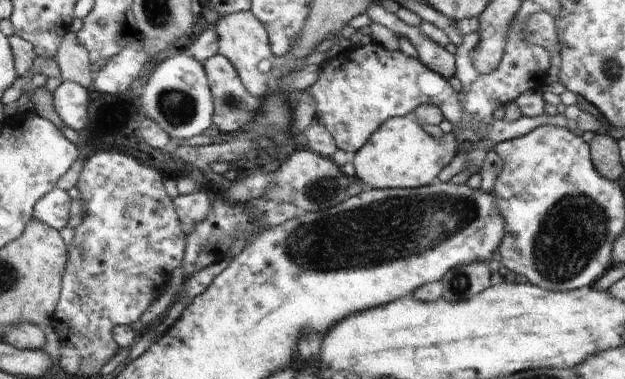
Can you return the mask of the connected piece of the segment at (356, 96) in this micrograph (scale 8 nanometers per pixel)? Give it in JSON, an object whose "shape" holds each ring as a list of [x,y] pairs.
{"shape":[[[376,42],[368,45],[350,47],[348,50],[334,56],[330,61],[321,65],[318,81],[306,89],[315,100],[317,121],[332,135],[335,145],[345,152],[357,154],[370,141],[370,138],[383,124],[392,117],[405,117],[414,112],[421,105],[431,104],[439,108],[444,117],[454,124],[454,128],[470,126],[475,130],[486,128],[487,133],[483,139],[492,141],[494,146],[505,140],[512,140],[527,135],[531,130],[545,124],[565,127],[563,115],[548,118],[544,113],[534,118],[522,116],[518,121],[494,120],[490,124],[474,124],[469,116],[463,115],[463,109],[455,107],[457,94],[452,90],[449,81],[438,72],[431,71],[418,59],[407,57],[398,51],[388,51]]]}

